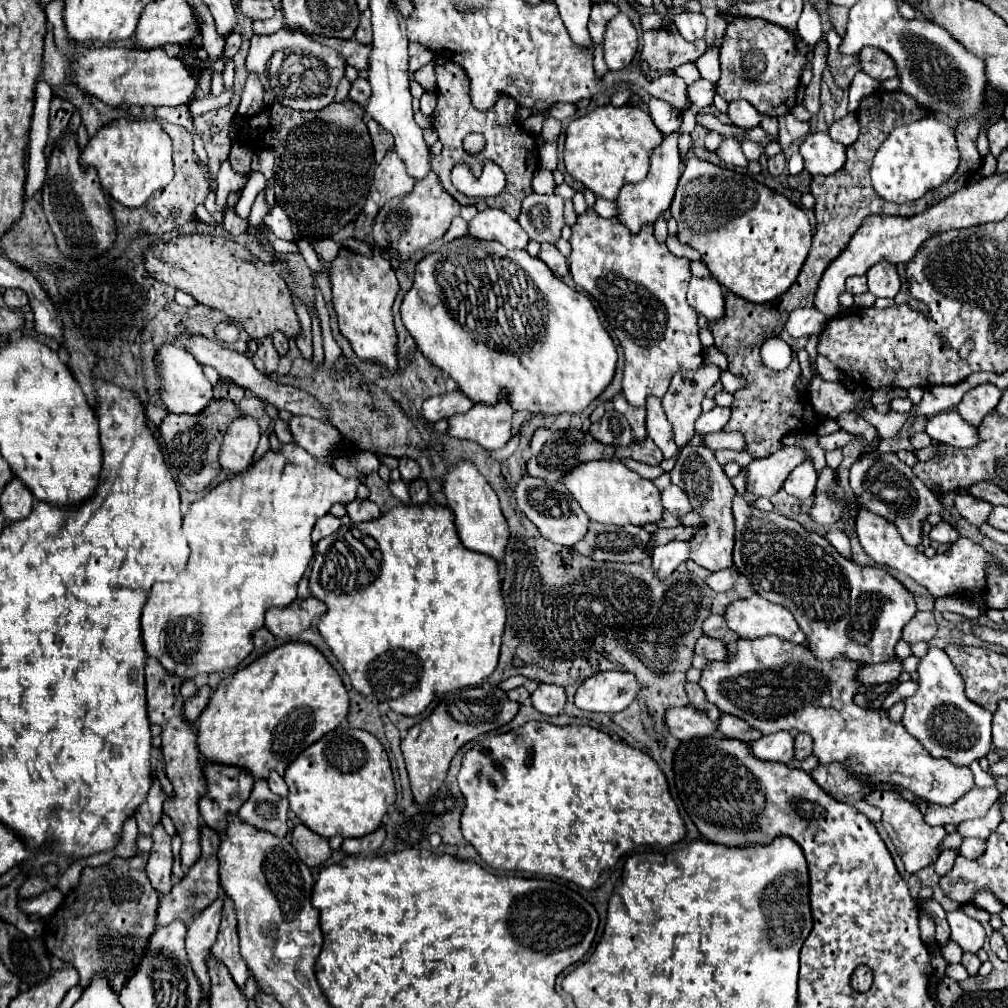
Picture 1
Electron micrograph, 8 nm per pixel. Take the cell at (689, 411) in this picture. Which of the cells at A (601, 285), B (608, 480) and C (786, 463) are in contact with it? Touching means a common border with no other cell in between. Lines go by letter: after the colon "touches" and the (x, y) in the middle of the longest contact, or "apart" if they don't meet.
A: touches (679, 371)
B: apart
C: apart

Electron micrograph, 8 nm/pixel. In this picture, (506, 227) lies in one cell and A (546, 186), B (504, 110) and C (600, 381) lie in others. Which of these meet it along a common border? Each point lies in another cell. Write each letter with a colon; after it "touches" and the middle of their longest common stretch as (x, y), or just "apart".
A: apart
B: touches (503, 211)
C: touches (496, 241)

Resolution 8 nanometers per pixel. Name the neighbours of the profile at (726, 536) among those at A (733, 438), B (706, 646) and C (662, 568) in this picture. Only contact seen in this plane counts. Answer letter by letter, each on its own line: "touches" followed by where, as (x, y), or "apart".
A: touches (705, 444)
B: apart
C: touches (689, 549)

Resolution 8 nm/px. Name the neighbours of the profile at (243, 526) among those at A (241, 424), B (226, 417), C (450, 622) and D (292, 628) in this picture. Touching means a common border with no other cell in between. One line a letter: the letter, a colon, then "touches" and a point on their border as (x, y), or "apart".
A: touches (242, 470)
B: touches (211, 487)
C: touches (313, 555)
D: touches (276, 607)

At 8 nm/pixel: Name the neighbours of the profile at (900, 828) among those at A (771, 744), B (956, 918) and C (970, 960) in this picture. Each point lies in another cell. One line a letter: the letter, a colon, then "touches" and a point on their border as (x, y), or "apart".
A: apart
B: apart
C: apart

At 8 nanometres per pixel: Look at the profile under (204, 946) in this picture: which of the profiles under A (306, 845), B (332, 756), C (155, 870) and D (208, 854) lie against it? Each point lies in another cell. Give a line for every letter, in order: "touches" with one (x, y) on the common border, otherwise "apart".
A: apart
B: apart
C: apart
D: touches (202, 910)

